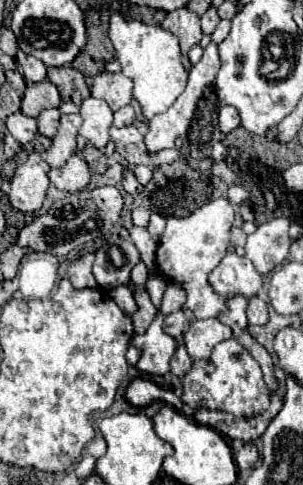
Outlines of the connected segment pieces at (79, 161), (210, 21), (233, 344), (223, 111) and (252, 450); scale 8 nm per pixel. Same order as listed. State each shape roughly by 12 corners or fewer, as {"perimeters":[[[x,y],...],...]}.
{"perimeters":[[[80,153],[50,169],[50,183],[62,191],[82,191],[90,169]],[[210,7],[201,17],[203,34],[212,34],[220,20]],[[218,343],[184,375],[182,401],[252,419],[270,405],[260,365]],[[232,105],[220,107],[220,129],[230,133],[240,125],[240,113]],[[244,443],[236,453],[240,469],[252,469],[258,463],[254,443]]]}

